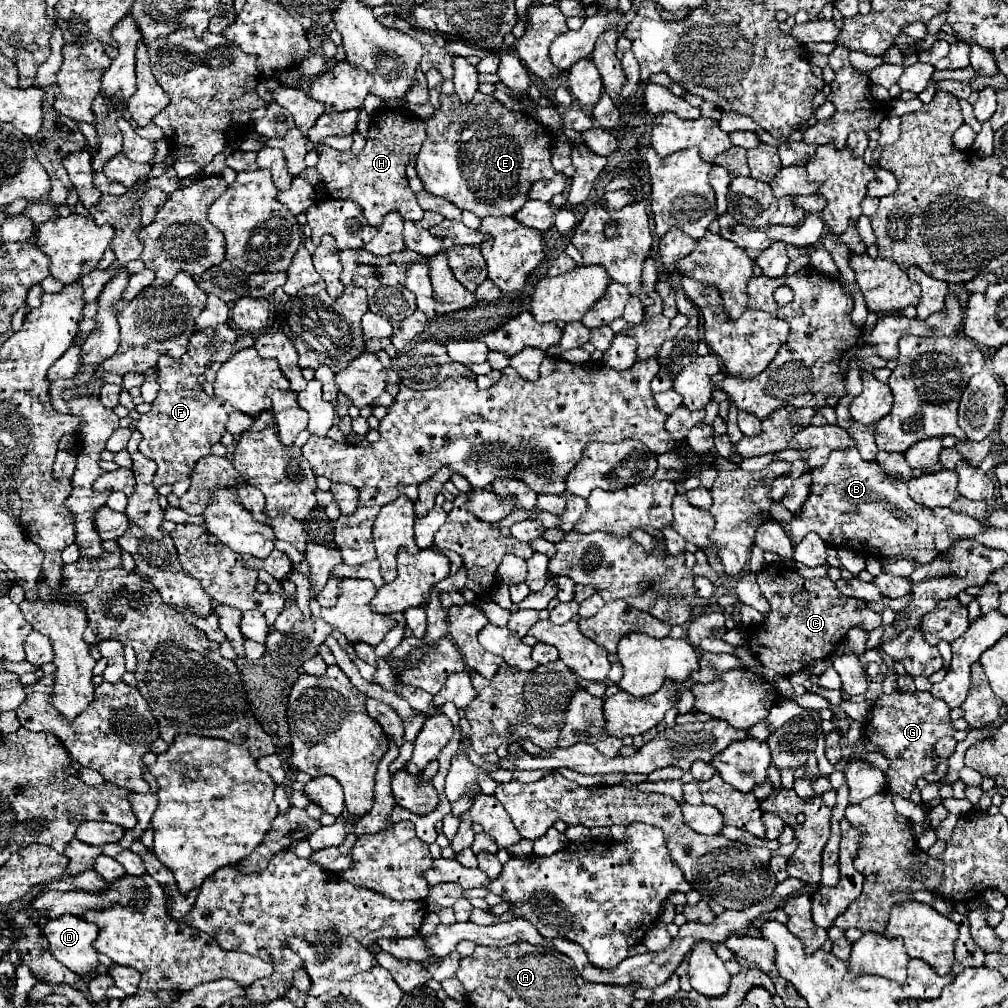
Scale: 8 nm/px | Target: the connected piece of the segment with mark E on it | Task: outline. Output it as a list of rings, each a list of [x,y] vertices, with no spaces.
[[[441,95],[441,107],[427,121],[427,139],[421,145],[415,167],[425,189],[437,197],[467,209],[477,217],[515,215],[529,199],[529,187],[537,179],[555,177],[551,165],[553,135],[545,125],[525,113],[509,111],[499,101],[461,105],[455,95]]]

